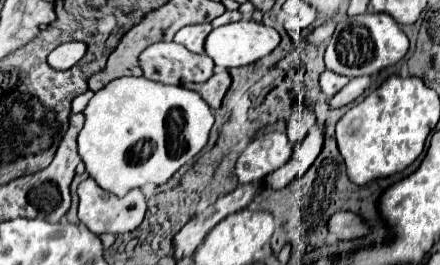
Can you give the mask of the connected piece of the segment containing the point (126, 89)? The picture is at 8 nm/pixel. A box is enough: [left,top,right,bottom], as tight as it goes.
[79,78,213,196]

